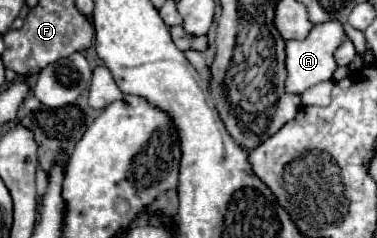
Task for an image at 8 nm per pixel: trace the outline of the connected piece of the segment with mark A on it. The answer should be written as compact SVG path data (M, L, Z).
M326 21L322 25L314 25L314 29L308 33L306 39L302 41L288 41L286 43L286 69L288 69L288 79L286 79L286 91L288 93L304 93L308 87L332 79L332 73L336 71L336 61L334 61L334 51L348 39L344 25L340 21Z

